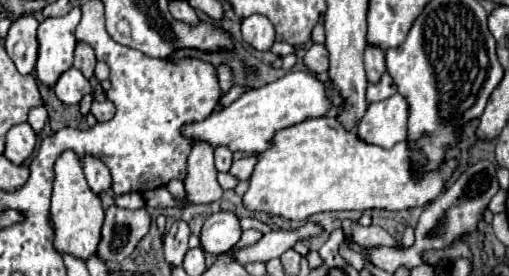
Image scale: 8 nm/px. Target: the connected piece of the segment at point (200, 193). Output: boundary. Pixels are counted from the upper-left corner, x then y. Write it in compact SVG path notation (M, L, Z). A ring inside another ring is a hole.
M204 140L194 144L188 156L188 176L184 180L187 202L191 205L201 205L220 200L222 188L216 176L218 170L214 166L214 148Z

